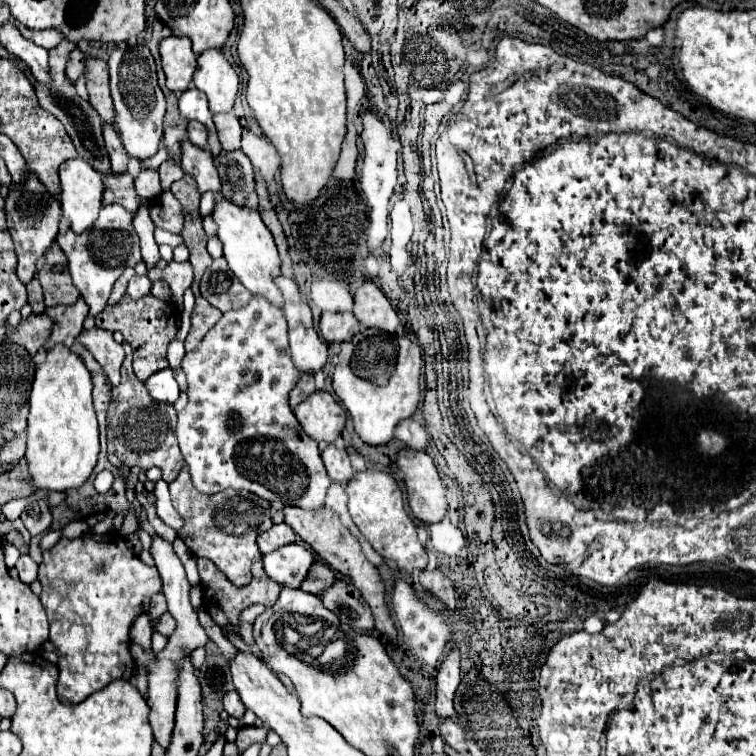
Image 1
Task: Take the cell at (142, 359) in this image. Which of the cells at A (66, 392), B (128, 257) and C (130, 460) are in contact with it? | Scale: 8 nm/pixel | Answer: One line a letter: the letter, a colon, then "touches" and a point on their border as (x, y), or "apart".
A: apart
B: touches (101, 310)
C: touches (138, 377)

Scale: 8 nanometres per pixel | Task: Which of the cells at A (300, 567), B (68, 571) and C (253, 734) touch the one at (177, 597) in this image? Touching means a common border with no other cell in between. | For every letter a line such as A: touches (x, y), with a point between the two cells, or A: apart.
A: apart
B: touches (160, 577)
C: apart

